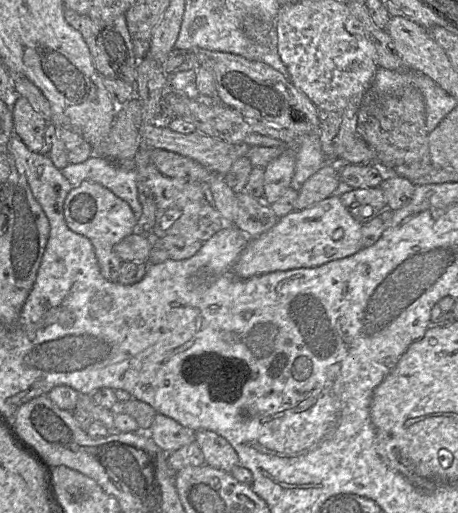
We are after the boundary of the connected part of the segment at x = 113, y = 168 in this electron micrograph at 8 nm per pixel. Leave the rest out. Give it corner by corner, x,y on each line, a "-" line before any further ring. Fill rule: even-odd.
92,154
82,163
69,163
61,172
73,187
77,187
83,181
92,181
109,189
127,202
139,219
143,208
138,199
137,173
129,164
117,163

